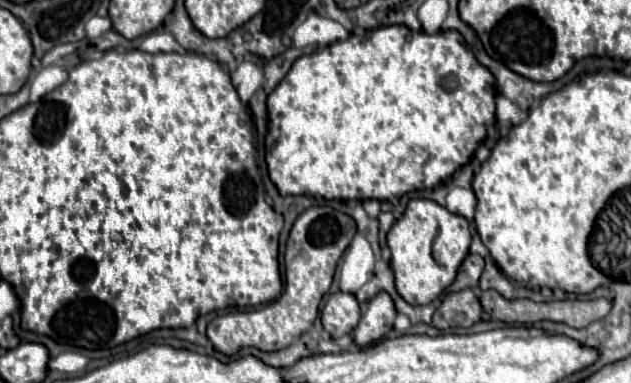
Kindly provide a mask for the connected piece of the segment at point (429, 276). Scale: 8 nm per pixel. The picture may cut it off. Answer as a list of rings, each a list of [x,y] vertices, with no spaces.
[[[415,198],[409,202],[403,218],[389,230],[387,244],[391,248],[391,268],[399,296],[409,304],[429,304],[455,282],[457,270],[469,254],[469,222],[433,200]]]

